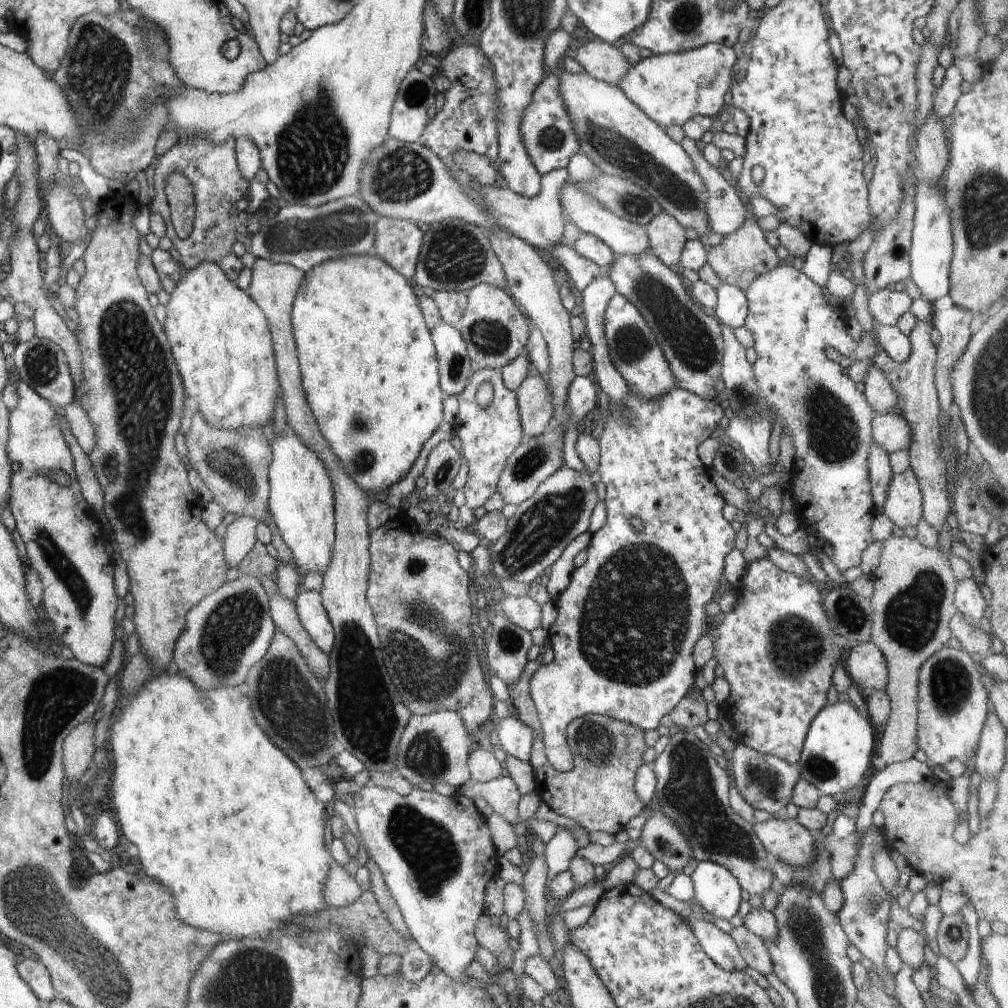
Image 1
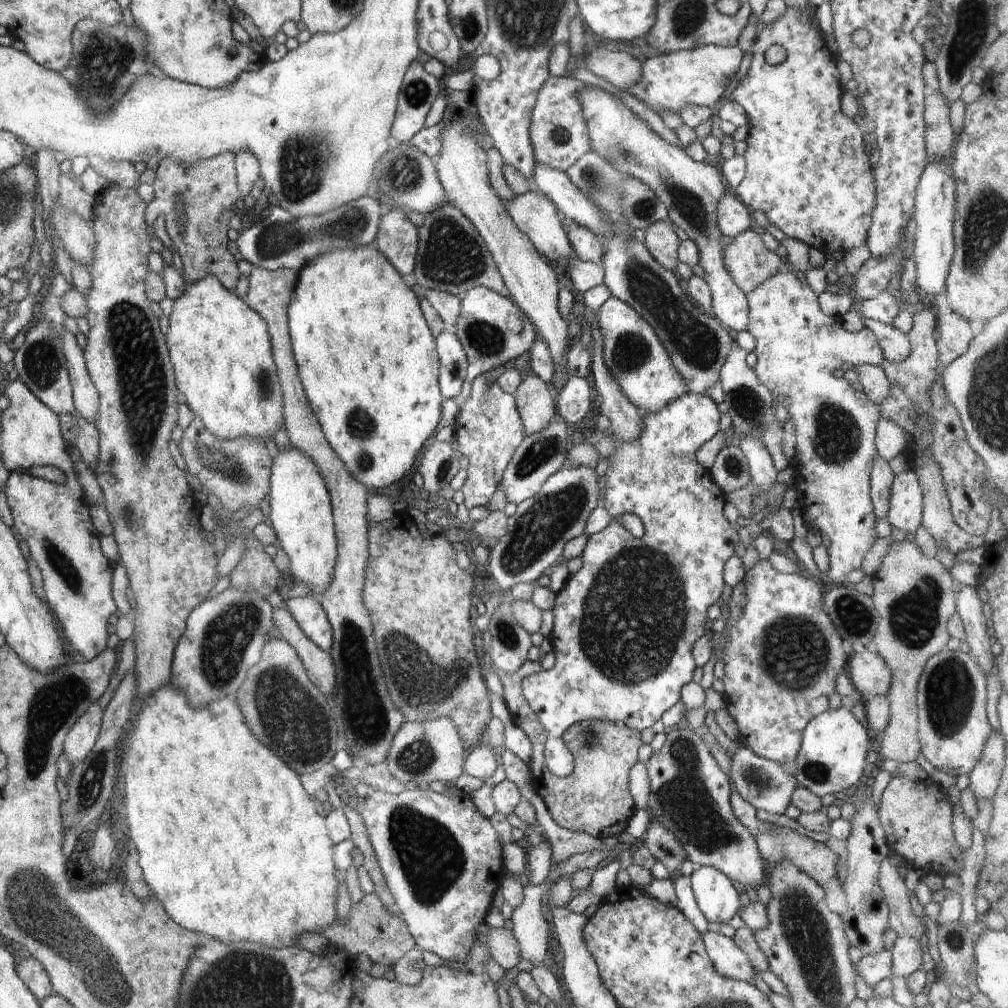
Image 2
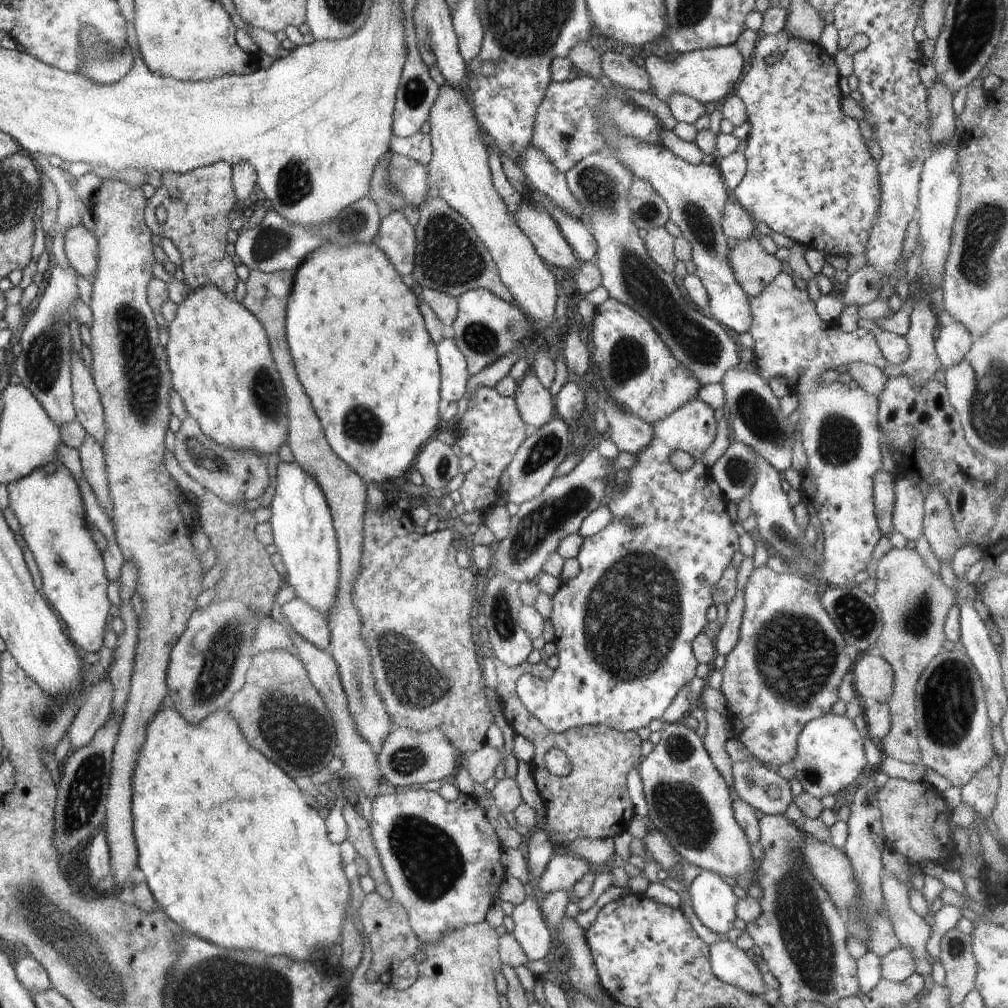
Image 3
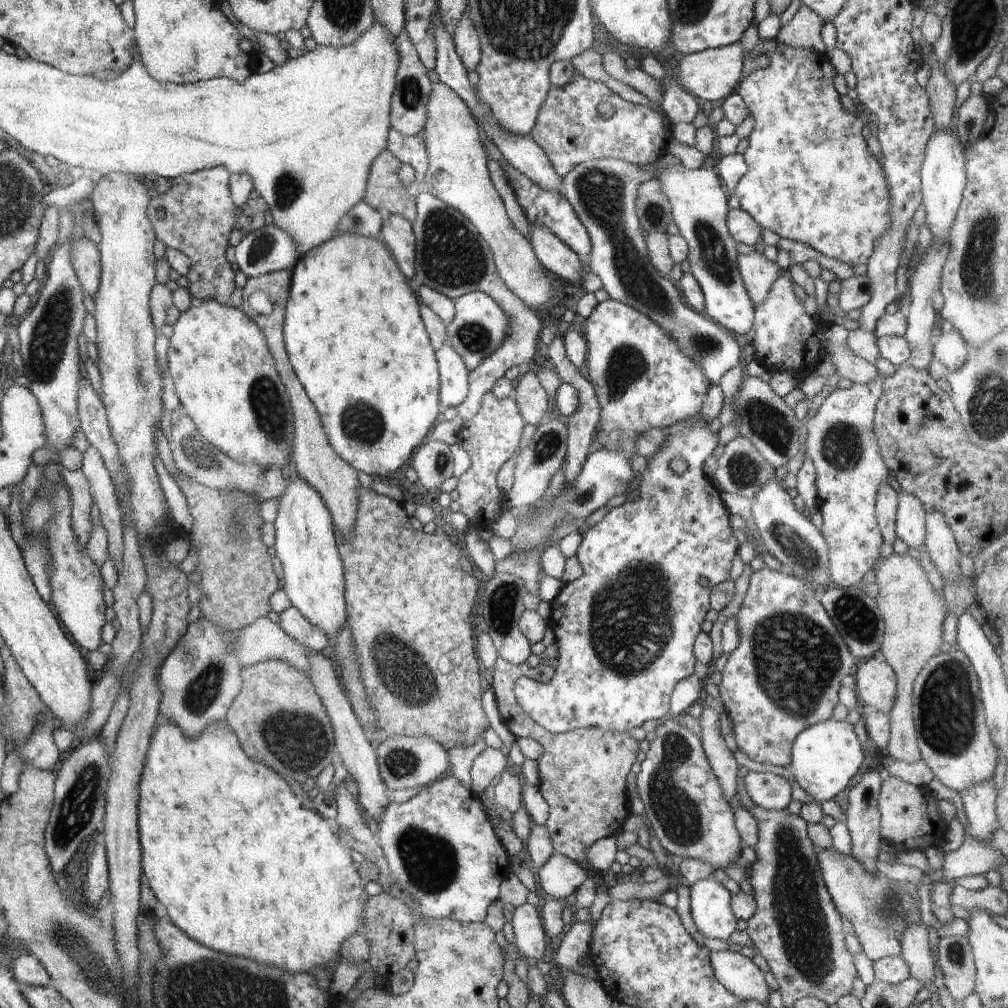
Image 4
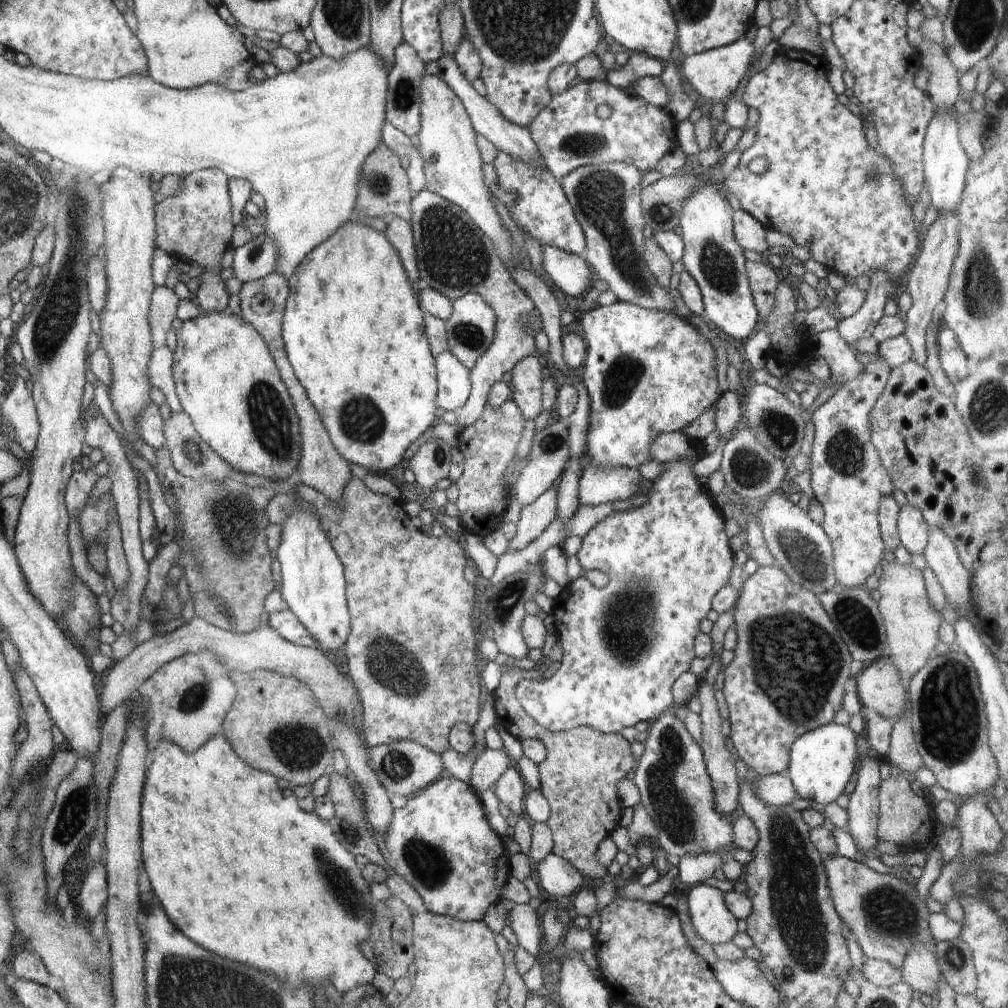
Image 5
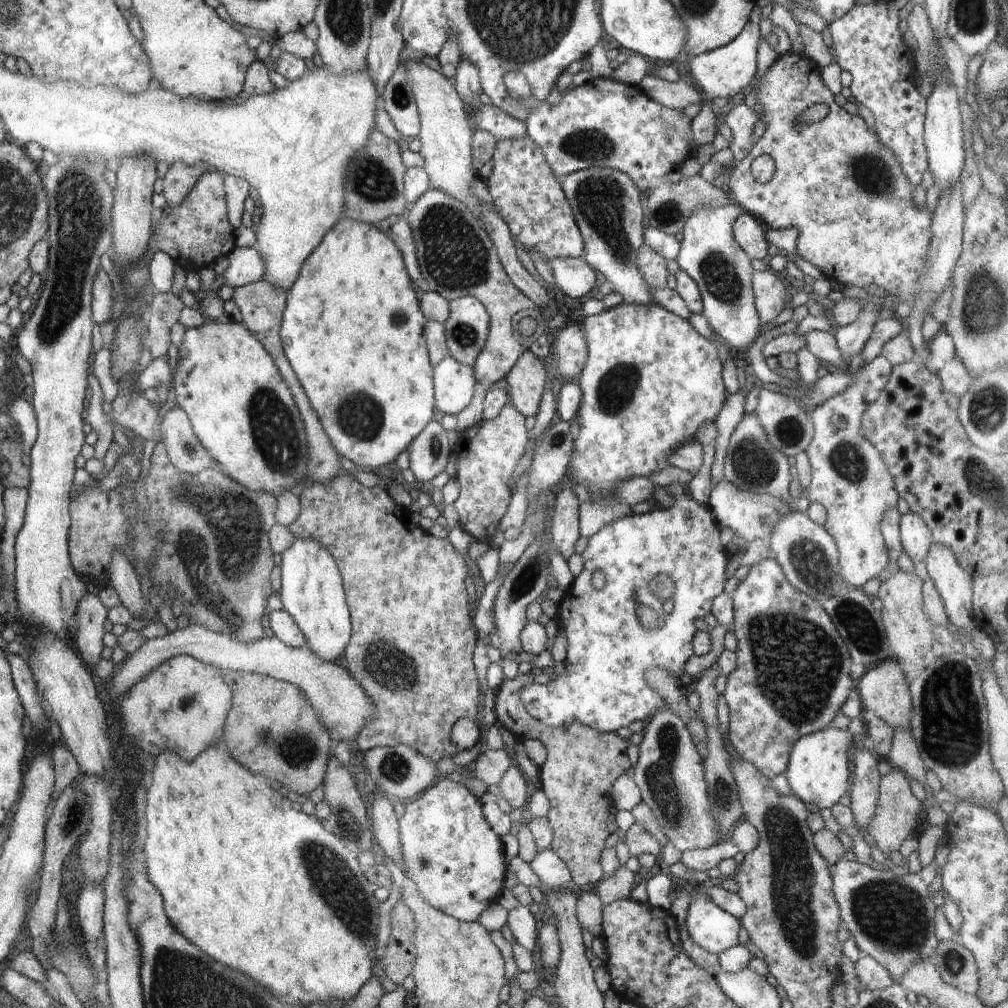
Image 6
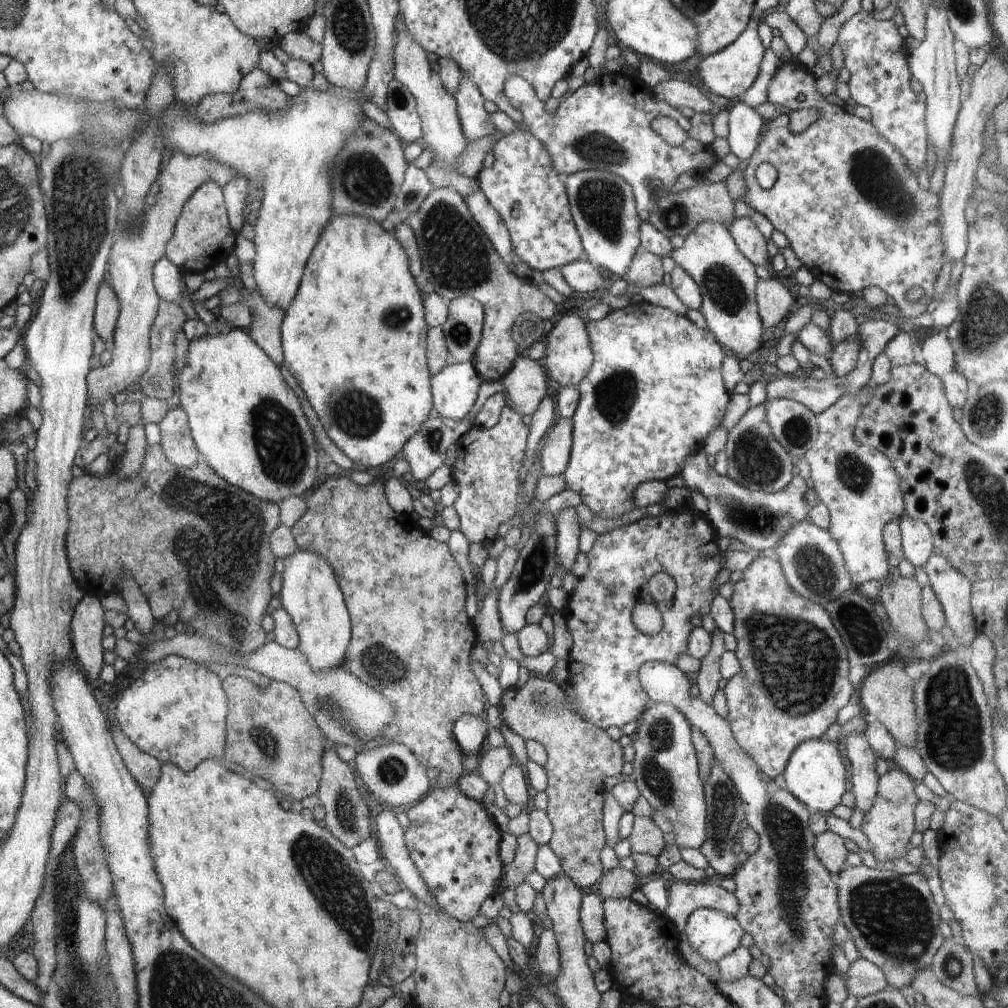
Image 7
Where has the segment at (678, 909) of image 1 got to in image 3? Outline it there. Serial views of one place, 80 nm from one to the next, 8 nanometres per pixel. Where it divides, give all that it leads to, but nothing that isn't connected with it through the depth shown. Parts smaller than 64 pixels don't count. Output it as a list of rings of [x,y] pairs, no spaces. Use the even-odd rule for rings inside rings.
[[[720,937],[717,943],[710,945],[709,952],[711,954],[711,969],[716,978],[748,994],[757,997],[764,996],[766,984],[762,980],[762,975],[753,961],[752,955],[749,954],[750,952],[740,950],[735,943],[731,943],[724,937]]]

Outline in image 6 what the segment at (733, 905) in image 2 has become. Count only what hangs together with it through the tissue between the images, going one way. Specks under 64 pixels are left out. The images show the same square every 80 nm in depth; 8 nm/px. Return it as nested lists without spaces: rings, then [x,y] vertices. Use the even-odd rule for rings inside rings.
[[[701,890],[687,910],[685,925],[692,940],[710,954],[719,955],[739,944],[741,922],[708,900]]]

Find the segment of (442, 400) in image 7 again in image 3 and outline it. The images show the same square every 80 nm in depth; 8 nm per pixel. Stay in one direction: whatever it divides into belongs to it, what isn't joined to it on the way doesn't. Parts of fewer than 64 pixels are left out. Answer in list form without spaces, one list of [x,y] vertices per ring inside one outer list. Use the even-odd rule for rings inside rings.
[[[442,339],[437,344],[440,365],[440,392],[446,402],[457,403],[467,391],[469,372],[467,360],[452,340]]]

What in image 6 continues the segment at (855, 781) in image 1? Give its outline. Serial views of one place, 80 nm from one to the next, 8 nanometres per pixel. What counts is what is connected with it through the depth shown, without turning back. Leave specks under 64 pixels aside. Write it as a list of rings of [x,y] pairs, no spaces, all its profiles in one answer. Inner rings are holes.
[[[829,726],[820,732],[799,738],[792,747],[785,775],[793,795],[803,803],[818,808],[830,808],[848,792],[850,772],[850,741],[853,735],[848,730]]]

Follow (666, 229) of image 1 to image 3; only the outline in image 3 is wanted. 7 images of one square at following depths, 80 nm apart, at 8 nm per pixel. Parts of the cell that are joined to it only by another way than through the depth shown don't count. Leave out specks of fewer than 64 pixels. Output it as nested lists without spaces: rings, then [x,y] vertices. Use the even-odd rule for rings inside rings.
[[[664,227],[653,228],[645,232],[642,237],[648,254],[664,272],[672,274],[677,258],[674,254],[675,238]]]

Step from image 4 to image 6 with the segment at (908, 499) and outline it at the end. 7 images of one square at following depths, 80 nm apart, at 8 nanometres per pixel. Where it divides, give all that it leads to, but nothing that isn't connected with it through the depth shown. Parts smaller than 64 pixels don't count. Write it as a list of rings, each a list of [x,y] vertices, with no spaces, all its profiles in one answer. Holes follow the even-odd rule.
[[[903,508],[899,522],[903,550],[914,564],[924,562],[930,545],[934,542],[928,525],[917,514]]]

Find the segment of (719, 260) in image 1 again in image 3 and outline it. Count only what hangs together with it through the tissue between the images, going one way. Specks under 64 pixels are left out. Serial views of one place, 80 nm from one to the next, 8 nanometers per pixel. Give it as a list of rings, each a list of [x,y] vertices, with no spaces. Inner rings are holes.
[[[759,235],[739,243],[729,252],[729,261],[742,290],[749,299],[756,298],[768,283],[782,273],[782,263],[769,255],[759,242]]]

